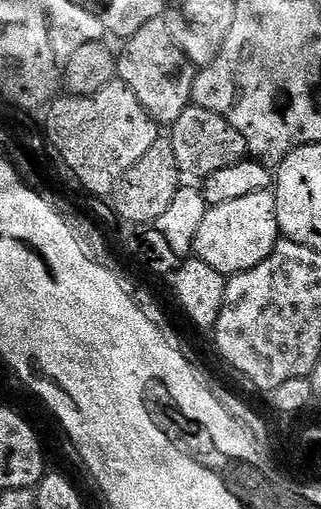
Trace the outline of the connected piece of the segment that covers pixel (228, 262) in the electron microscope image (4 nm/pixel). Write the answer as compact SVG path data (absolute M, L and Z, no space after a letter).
M257 191L245 198L210 206L197 239L197 259L225 276L247 272L272 252L281 237L273 191Z

